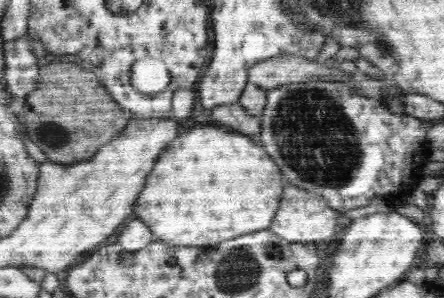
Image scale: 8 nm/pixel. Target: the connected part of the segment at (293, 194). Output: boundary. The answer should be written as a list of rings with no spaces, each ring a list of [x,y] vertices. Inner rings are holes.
[[[289,183],[283,186],[280,206],[270,229],[288,242],[327,242],[339,234],[338,214],[329,204],[324,204],[322,196],[312,196],[312,193]]]

